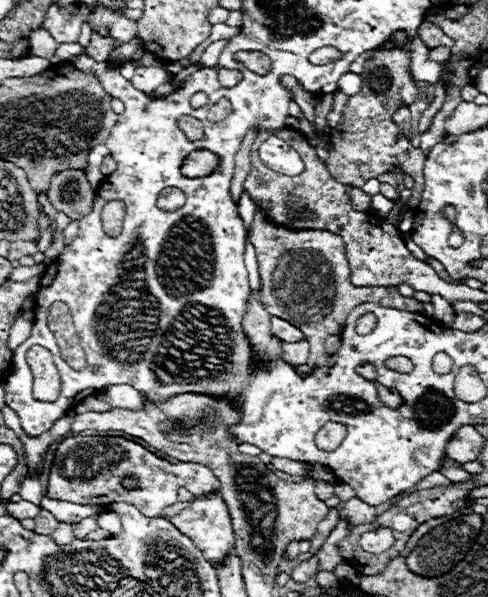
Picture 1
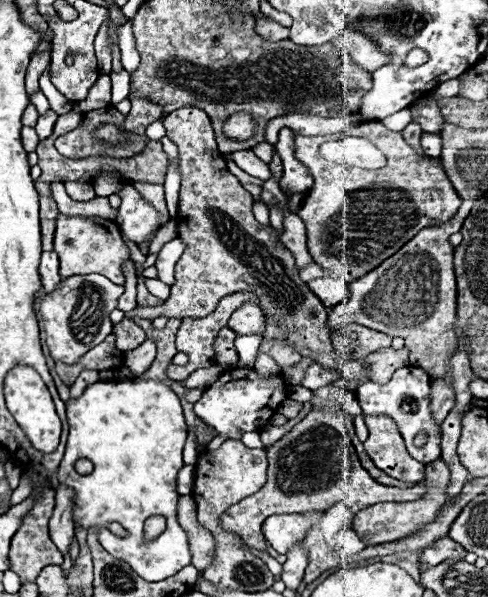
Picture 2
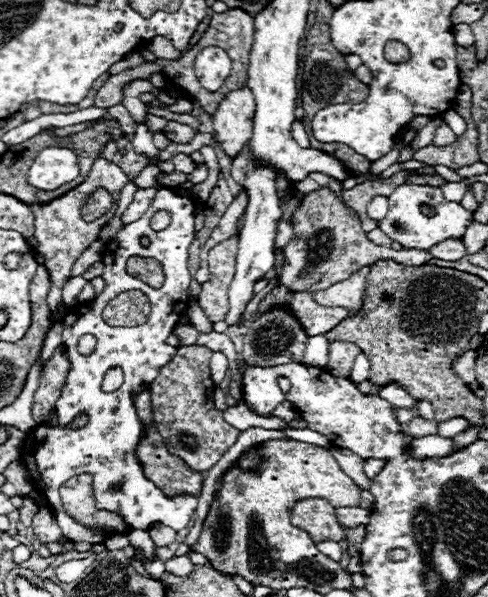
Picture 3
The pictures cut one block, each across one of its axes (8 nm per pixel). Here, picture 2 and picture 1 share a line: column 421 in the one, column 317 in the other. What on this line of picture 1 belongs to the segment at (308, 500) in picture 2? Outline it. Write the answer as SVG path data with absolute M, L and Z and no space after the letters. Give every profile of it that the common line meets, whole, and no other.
M316 482L316 490L314 492L324 502L324 500L334 496L334 484L332 482Z

